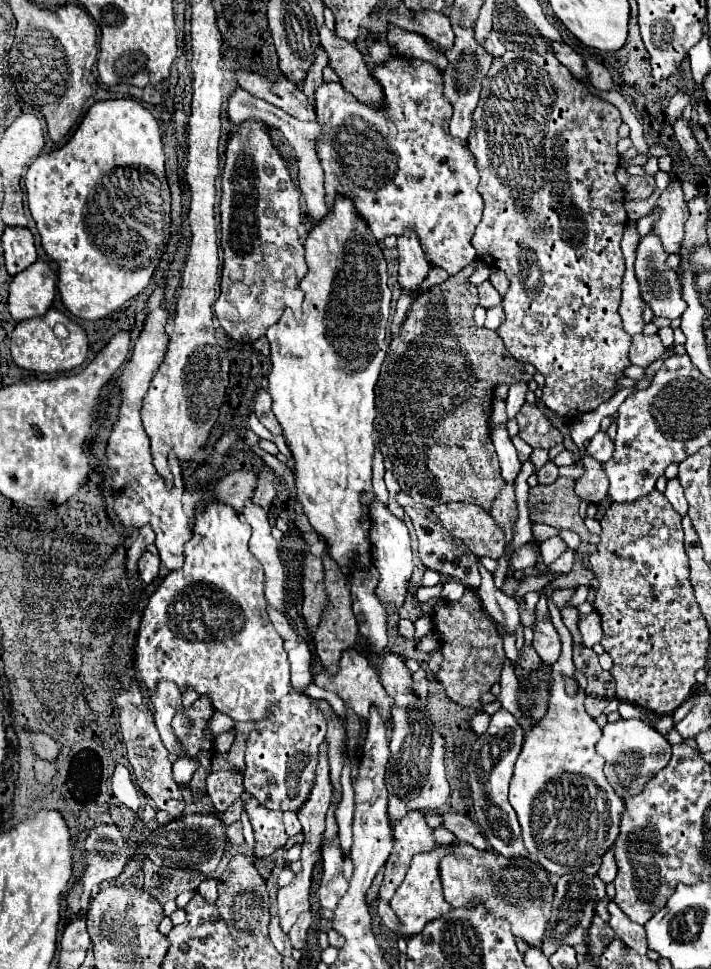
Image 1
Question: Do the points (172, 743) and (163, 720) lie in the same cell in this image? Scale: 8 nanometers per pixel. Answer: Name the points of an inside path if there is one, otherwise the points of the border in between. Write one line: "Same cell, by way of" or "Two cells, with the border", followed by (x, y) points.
Same cell, by way of (166, 732)

